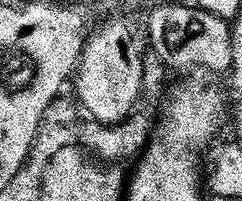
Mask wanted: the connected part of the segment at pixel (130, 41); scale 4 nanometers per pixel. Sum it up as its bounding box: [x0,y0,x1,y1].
[74,20,145,124]

